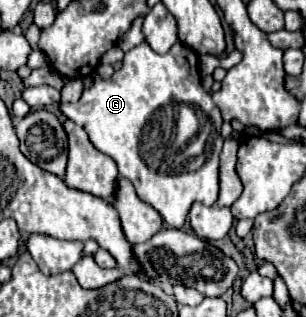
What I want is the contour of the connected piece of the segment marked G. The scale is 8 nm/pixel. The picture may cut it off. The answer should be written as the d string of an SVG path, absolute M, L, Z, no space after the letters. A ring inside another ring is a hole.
M148 43L132 47L124 53L122 67L110 79L96 79L76 103L60 103L60 113L86 129L92 145L116 161L120 175L132 181L136 195L152 205L168 227L180 229L194 201L204 205L216 203L222 151L222 137L218 137L218 131L222 117L210 93L200 83L196 53L186 45L176 43L164 55L152 51ZM178 103L196 105L212 119L208 121L206 149L196 157L188 155L188 151L174 153L172 143L176 131L172 123Z

